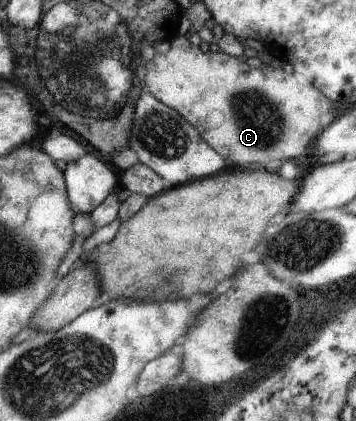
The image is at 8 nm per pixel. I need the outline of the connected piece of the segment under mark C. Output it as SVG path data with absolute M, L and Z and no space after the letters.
M181 35L171 41L169 52L155 54L153 60L147 62L147 70L144 86L149 93L182 114L216 152L239 168L245 168L252 162L256 164L274 161L276 158L298 158L308 148L308 144L320 135L322 116L332 108L330 99L320 89L298 83L292 73L286 72L278 64L250 68L244 60L222 51L217 54L202 52L199 46L194 46Z

